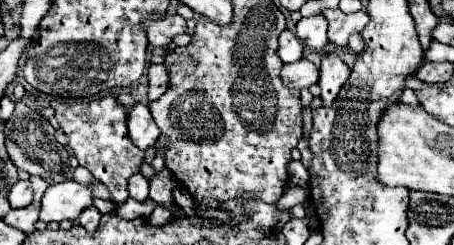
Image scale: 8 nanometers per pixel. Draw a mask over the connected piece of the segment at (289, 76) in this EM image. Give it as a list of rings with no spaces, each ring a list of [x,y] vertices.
[[[301,58],[297,62],[291,62],[291,64],[283,66],[281,80],[289,88],[299,88],[299,90],[309,88],[309,86],[319,82],[319,70],[313,62],[309,62],[307,58]]]

